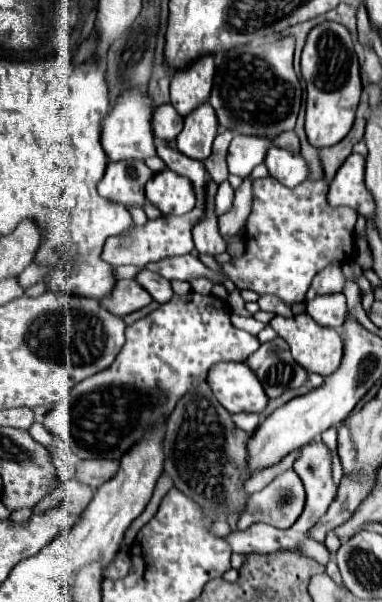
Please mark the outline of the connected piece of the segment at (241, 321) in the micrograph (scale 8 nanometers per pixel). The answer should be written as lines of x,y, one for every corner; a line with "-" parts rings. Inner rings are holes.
231,313
231,323
237,327
237,329
243,329
243,331
247,331
247,333
251,333
251,335
257,335
265,325
263,323
259,323
257,319
253,319
253,317
241,317
241,315
235,315
235,313

